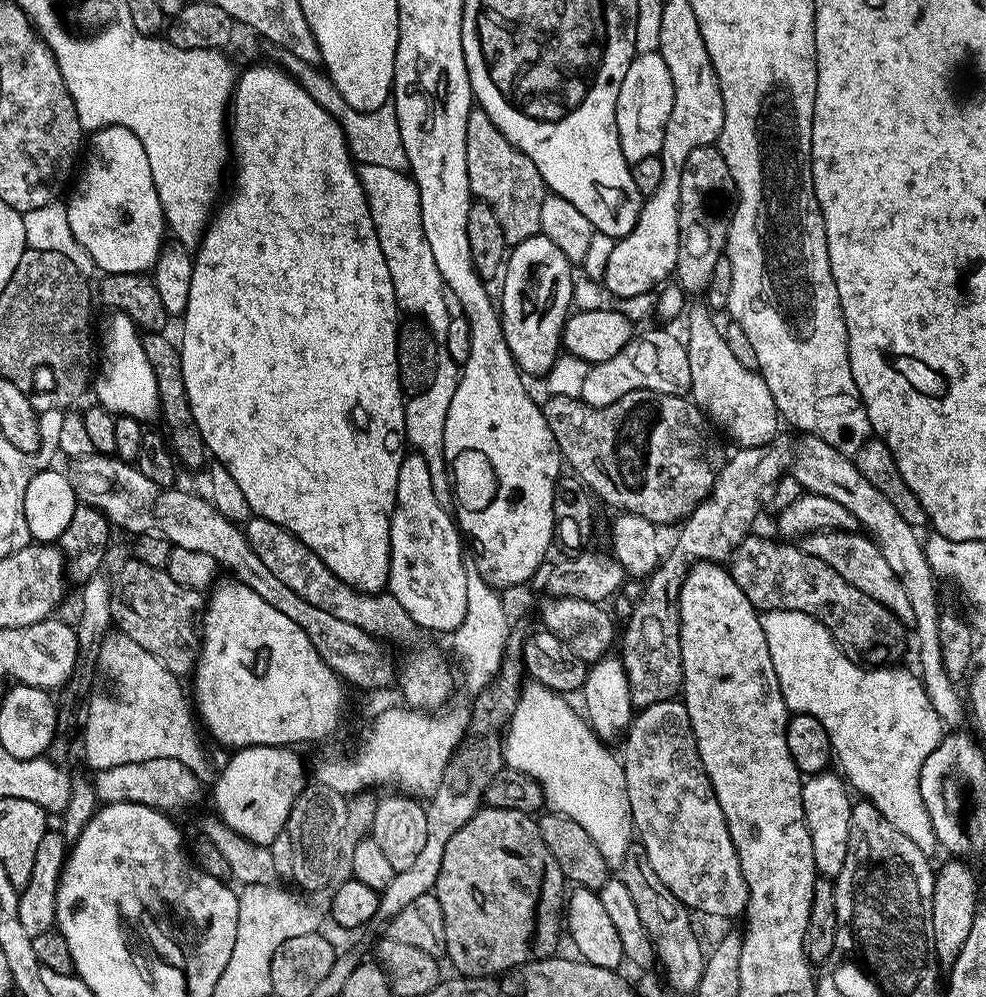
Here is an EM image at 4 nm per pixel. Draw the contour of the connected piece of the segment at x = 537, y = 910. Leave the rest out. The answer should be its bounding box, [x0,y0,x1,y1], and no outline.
[434,806,566,978]

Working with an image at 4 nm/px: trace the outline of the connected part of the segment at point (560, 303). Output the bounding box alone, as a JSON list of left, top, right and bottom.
[498,233,572,377]

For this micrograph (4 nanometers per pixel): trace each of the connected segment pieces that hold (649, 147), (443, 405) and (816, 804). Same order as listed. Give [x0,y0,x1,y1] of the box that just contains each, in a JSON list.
[[616,51,674,164],[404,351,462,506],[800,770,854,878]]

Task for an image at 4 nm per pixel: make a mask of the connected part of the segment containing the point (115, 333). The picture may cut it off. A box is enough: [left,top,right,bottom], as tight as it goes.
[94,312,160,422]

